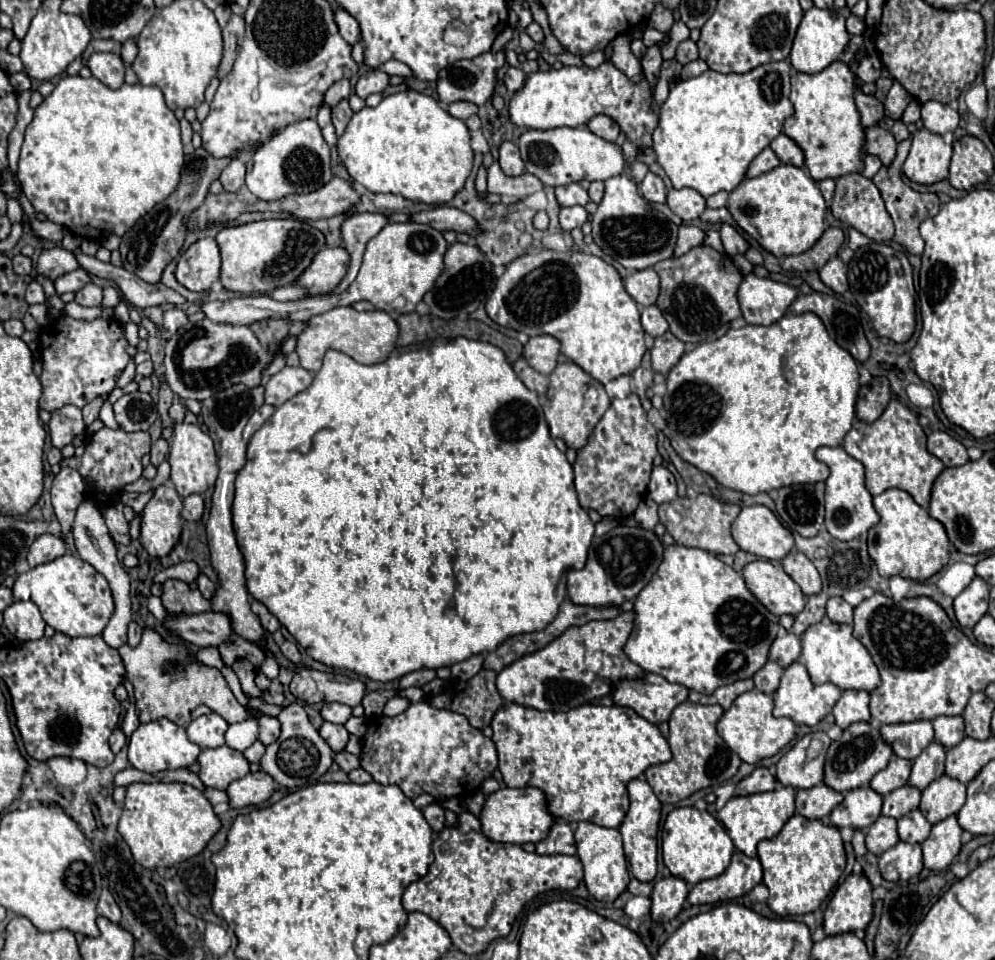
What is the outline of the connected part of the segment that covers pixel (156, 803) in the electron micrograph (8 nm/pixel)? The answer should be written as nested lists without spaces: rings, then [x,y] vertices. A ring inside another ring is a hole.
[[[131,783],[127,787],[119,833],[129,845],[133,859],[145,869],[171,867],[199,855],[219,831],[221,821],[207,797],[185,783]]]

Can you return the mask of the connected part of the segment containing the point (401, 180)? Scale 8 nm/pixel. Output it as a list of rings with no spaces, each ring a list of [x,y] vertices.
[[[401,91],[385,97],[377,107],[365,107],[355,113],[339,137],[339,157],[347,167],[351,179],[361,183],[373,193],[395,193],[409,201],[421,201],[427,205],[447,203],[465,185],[465,179],[473,167],[471,135],[461,119],[451,117],[435,99],[417,91]]]

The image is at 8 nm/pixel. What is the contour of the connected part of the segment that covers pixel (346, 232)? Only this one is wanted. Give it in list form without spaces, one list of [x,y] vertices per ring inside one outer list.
[[[357,213],[343,221],[341,241],[351,255],[351,263],[349,263],[349,271],[345,279],[339,283],[339,287],[333,293],[343,293],[355,281],[357,271],[361,267],[365,245],[369,243],[371,237],[375,237],[385,227],[385,223],[387,223],[387,217],[381,213]]]

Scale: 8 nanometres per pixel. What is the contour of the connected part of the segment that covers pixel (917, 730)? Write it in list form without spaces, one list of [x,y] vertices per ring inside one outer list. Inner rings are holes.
[[[911,721],[911,723],[895,723],[883,725],[879,729],[885,743],[891,745],[893,753],[901,759],[913,761],[931,741],[933,741],[933,725],[931,721]]]

